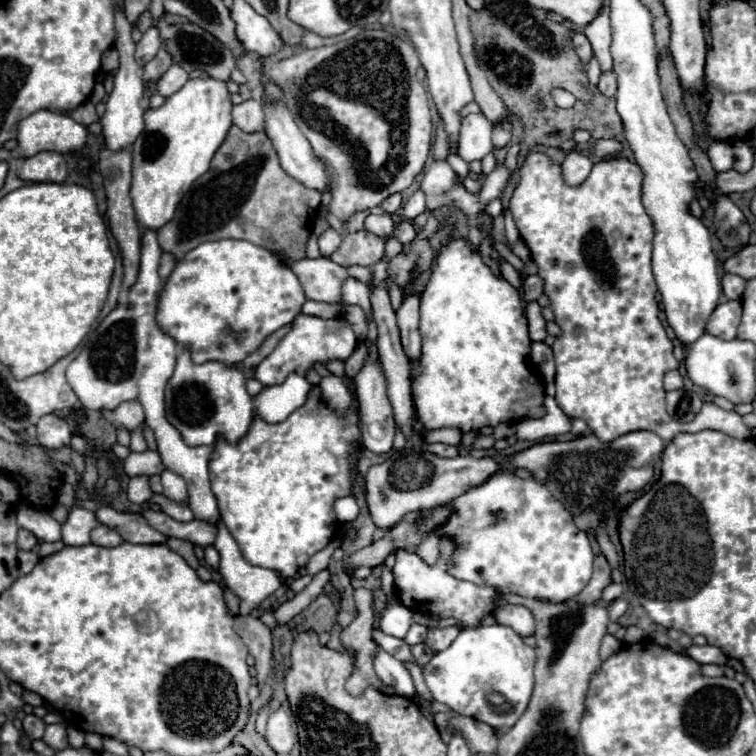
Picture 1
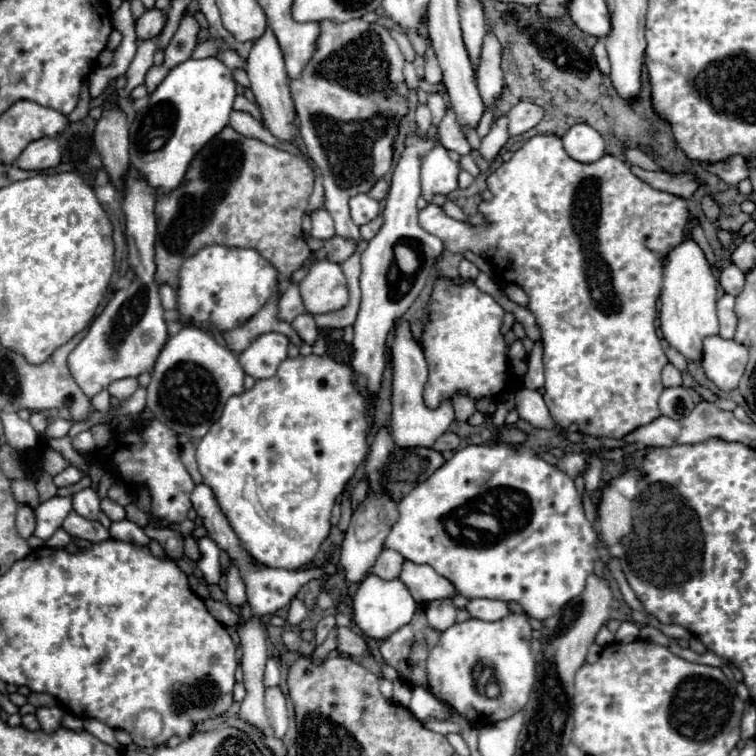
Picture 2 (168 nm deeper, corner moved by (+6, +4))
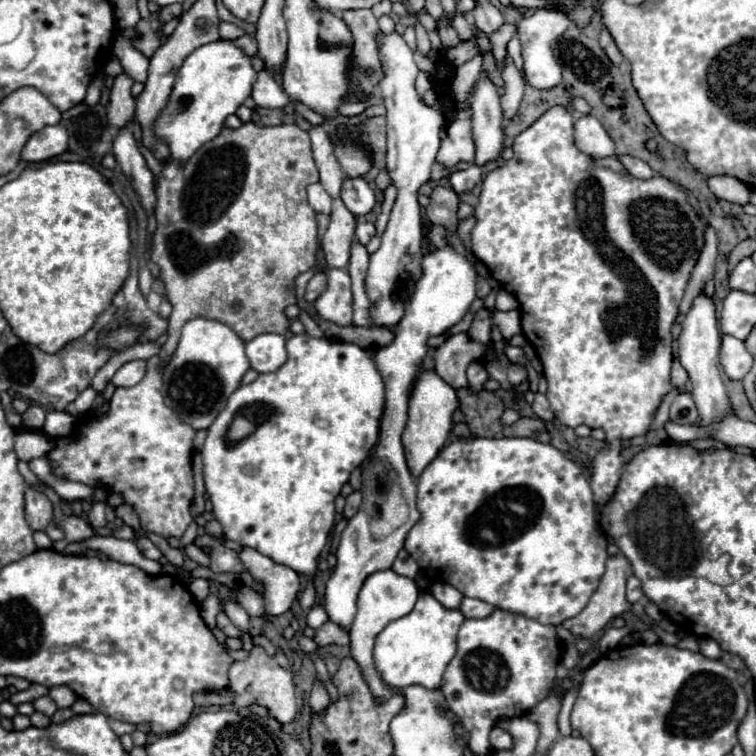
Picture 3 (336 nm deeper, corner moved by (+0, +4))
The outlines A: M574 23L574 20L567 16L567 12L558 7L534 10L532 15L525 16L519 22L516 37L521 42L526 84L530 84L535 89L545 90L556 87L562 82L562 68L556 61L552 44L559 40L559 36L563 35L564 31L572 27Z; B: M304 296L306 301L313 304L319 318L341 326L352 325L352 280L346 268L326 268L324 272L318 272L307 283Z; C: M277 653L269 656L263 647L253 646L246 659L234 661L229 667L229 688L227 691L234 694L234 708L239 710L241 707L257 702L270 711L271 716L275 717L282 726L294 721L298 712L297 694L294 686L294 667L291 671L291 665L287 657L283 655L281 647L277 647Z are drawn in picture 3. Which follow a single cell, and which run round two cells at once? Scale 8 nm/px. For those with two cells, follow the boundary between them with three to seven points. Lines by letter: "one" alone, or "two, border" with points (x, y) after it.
A: one
B: two, border (325, 271), (324, 289), (312, 303)
C: one

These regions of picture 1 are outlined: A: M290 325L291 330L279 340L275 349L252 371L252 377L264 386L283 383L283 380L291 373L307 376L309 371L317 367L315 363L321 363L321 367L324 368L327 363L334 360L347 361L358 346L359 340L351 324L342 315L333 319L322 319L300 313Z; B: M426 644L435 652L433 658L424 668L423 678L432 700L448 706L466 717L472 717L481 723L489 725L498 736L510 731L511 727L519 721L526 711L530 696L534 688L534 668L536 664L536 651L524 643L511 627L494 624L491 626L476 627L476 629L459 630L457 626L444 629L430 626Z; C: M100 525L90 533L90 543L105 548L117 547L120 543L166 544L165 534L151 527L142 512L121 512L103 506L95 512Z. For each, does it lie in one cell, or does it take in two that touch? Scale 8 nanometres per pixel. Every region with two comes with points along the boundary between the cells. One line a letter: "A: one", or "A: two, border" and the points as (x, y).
A: one
B: two, border (460, 630), (458, 635), (445, 648), (435, 652)
C: two, border (100, 524), (105, 524), (116, 530), (124, 541)

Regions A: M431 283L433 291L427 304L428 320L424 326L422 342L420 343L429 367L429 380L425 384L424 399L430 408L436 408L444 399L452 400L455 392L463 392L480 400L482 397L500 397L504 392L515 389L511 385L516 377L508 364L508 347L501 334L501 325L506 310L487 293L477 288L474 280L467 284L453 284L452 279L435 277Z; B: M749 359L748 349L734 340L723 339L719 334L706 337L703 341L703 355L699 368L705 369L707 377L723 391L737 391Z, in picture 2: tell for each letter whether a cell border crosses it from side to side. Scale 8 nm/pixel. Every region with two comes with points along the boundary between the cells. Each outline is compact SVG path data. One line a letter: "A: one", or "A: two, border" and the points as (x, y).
A: one
B: one

